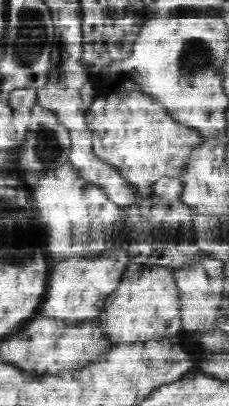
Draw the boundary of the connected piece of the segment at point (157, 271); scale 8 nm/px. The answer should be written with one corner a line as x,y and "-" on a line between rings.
127,263
123,278
119,281
119,288
109,294
105,306
99,314
99,328
107,340
119,342
147,342
175,336
181,324
179,292
173,282
173,276
163,266
145,266

